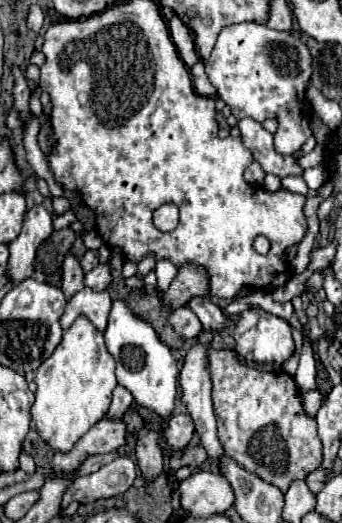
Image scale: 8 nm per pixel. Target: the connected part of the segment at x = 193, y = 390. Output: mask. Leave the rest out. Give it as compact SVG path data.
M202 330L196 338L198 342L192 346L192 350L186 354L186 360L184 360L184 368L180 372L180 386L182 386L182 402L186 404L188 408L188 414L194 418L194 424L196 424L196 432L200 434L200 440L202 440L202 446L206 448L208 456L212 458L212 462L216 462L220 466L220 458L224 456L224 450L222 450L222 444L216 436L216 416L214 416L214 410L212 410L212 398L210 398L210 392L212 392L212 382L210 382L210 374L208 374L208 362L206 362L206 350L212 342L212 332L206 332Z

